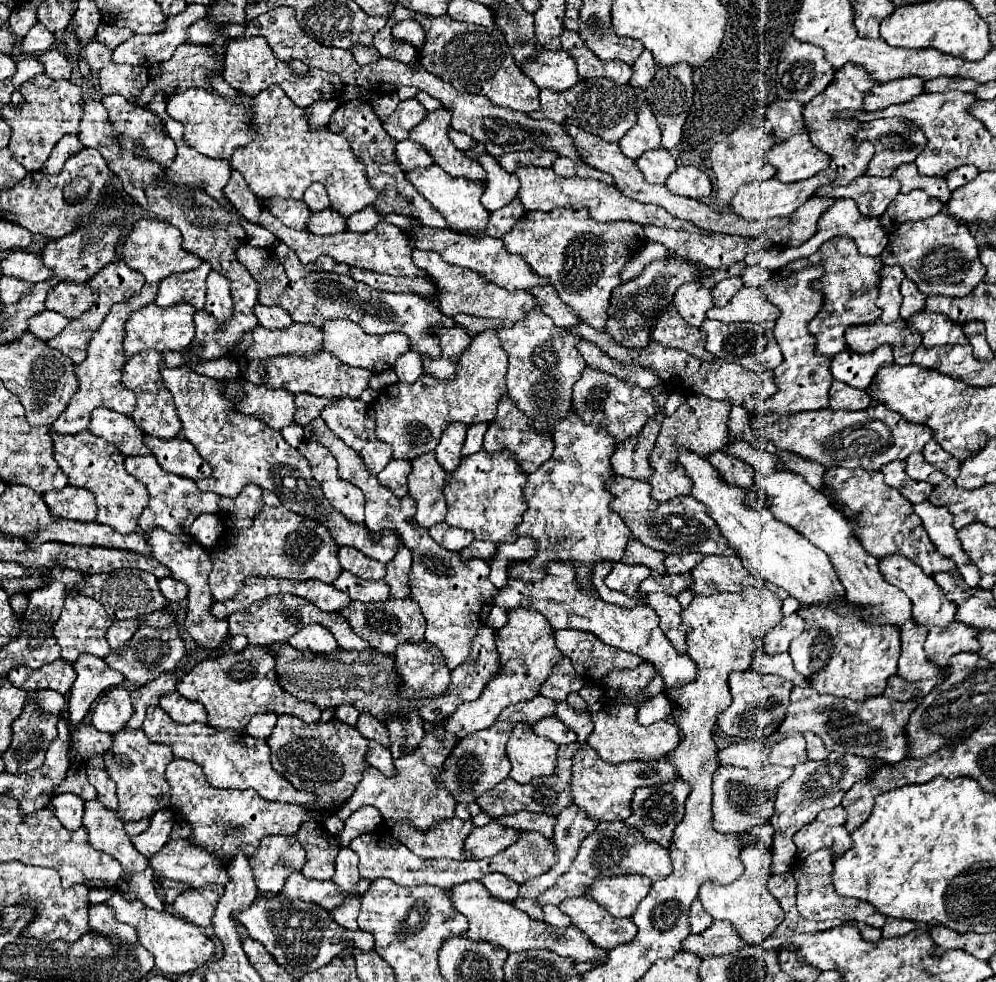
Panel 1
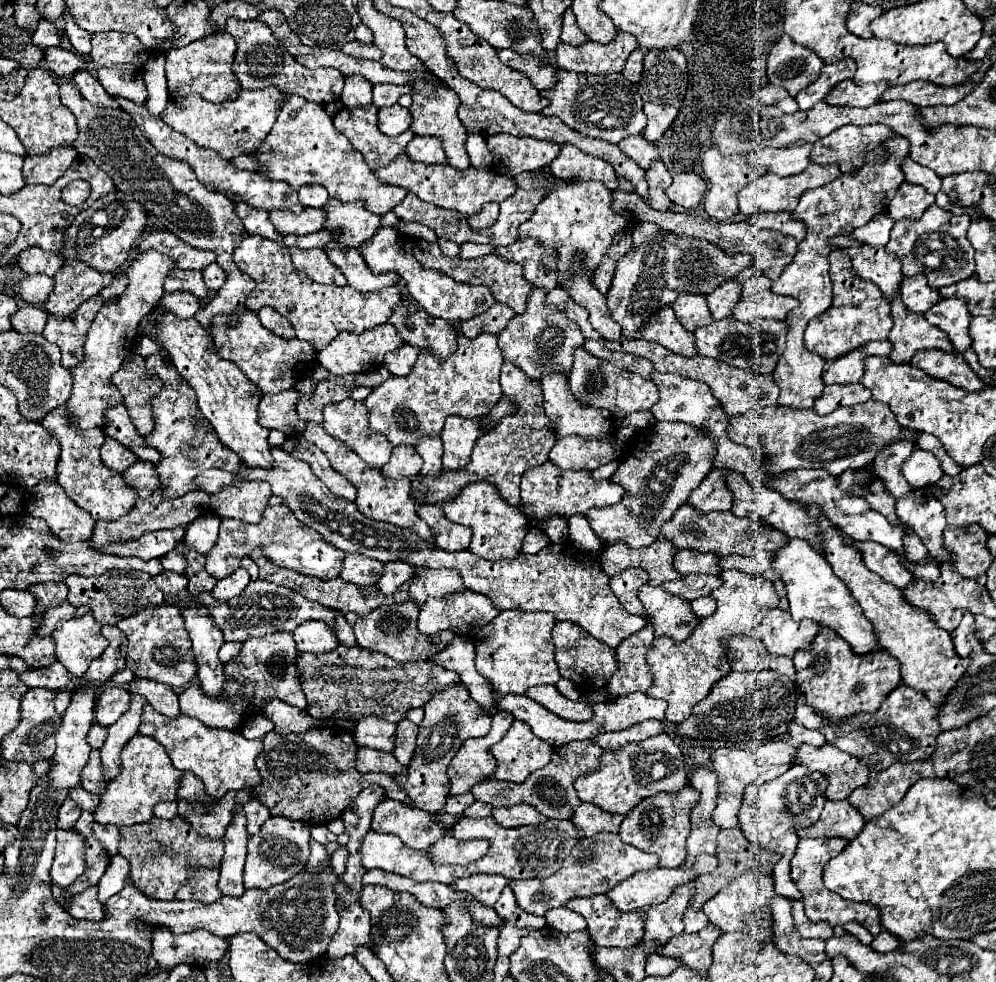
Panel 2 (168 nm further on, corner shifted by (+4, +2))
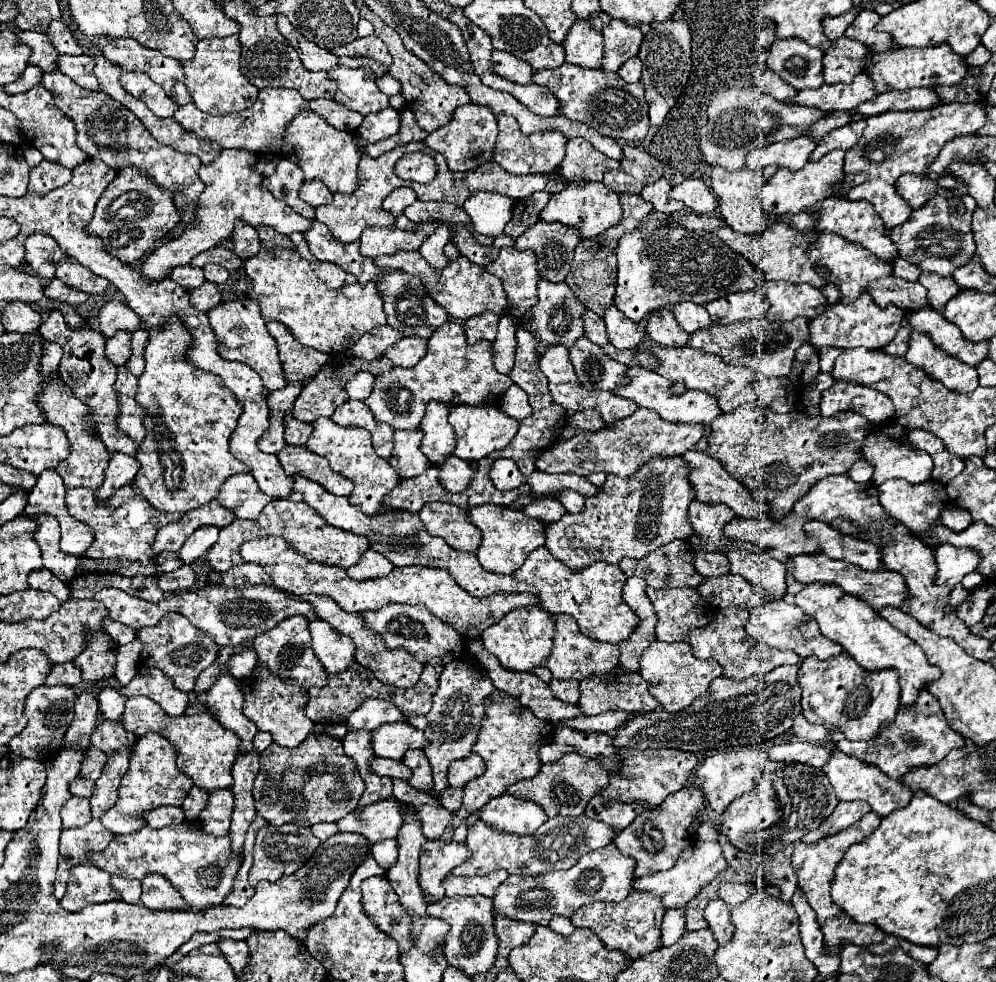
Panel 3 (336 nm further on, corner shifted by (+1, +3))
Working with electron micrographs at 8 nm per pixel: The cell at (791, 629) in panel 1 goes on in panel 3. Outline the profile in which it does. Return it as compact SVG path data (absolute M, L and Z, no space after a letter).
M773 600L765 606L753 608L749 612L749 622L745 626L745 630L757 640L757 642L765 642L771 648L777 650L793 650L795 654L799 654L799 658L809 658L815 656L819 660L827 660L833 658L837 654L841 654L841 646L837 646L837 642L825 638L817 626L817 622L807 616L799 606L789 606L783 600Z

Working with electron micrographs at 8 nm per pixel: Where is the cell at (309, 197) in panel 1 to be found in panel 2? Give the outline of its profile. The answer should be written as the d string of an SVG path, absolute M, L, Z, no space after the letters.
M304 185L298 189L298 197L304 207L324 207L330 201L330 195L322 185Z

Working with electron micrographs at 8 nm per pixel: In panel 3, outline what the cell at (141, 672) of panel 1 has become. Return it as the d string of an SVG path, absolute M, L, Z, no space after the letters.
M167 614L157 626L149 630L139 630L137 638L143 642L143 662L161 668L169 678L173 678L175 686L183 692L193 690L197 674L211 666L219 654L217 642L209 634L197 630L197 626L193 626L189 620L181 618L181 614Z

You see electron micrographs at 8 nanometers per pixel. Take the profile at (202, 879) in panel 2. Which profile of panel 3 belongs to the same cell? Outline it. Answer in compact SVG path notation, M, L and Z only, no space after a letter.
M199 820L191 822L189 826L175 824L175 826L165 826L161 830L153 830L145 826L133 834L115 836L105 850L95 854L91 852L87 856L93 866L125 878L143 880L147 874L159 872L173 884L173 888L185 898L185 902L197 910L205 906L221 904L225 900L225 896L233 888L233 880L243 862L243 858L231 850L229 836L217 838L205 834Z

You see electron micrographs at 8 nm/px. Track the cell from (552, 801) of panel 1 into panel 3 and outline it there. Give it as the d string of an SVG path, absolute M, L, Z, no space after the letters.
M565 754L565 758L553 764L543 764L537 776L533 776L531 780L521 780L511 784L507 788L507 794L539 804L547 816L579 816L585 812L587 802L607 786L609 786L609 774L605 774L605 770L597 766L597 760L579 758L577 754Z

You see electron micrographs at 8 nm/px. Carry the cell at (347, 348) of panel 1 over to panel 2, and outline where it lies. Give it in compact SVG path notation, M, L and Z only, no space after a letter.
M386 323L386 325L378 325L374 327L372 331L366 331L366 333L350 333L350 331L340 331L338 337L326 345L322 351L318 351L318 363L322 367L326 367L330 373L334 375L348 375L348 373L366 373L366 371L376 371L380 369L382 361L384 361L384 355L388 351L394 351L398 347L402 347L404 341L400 339L398 331Z

